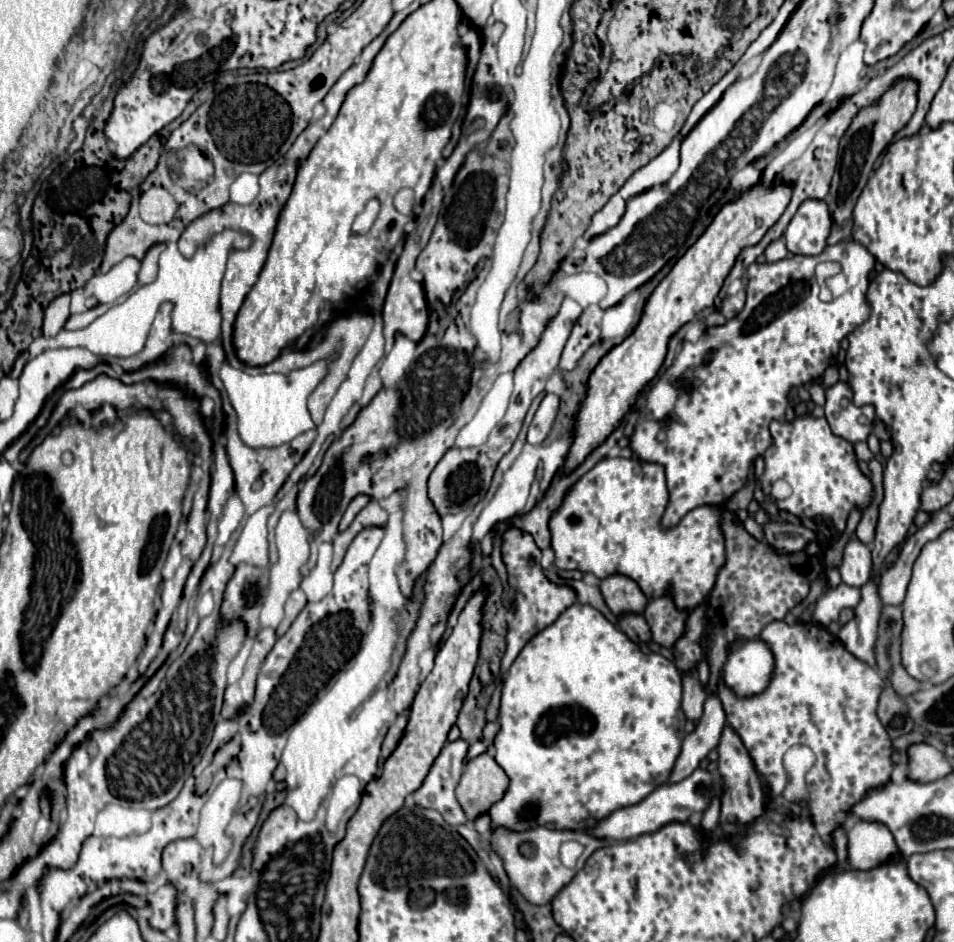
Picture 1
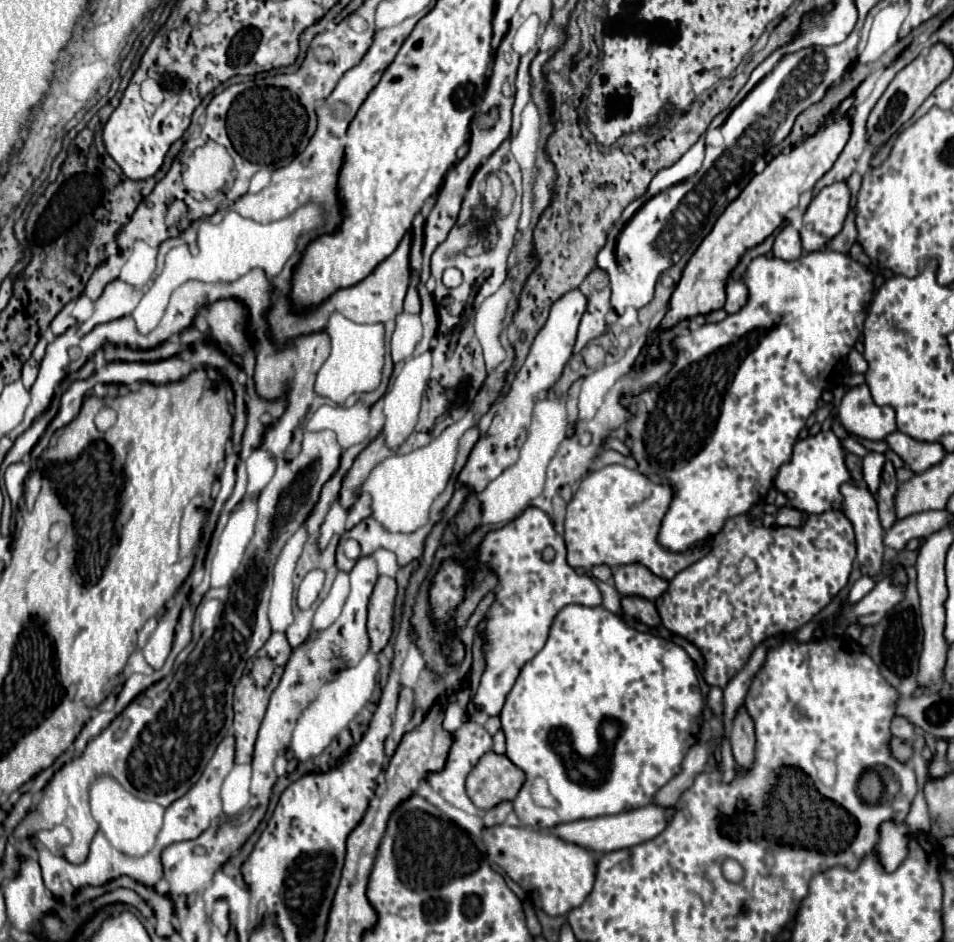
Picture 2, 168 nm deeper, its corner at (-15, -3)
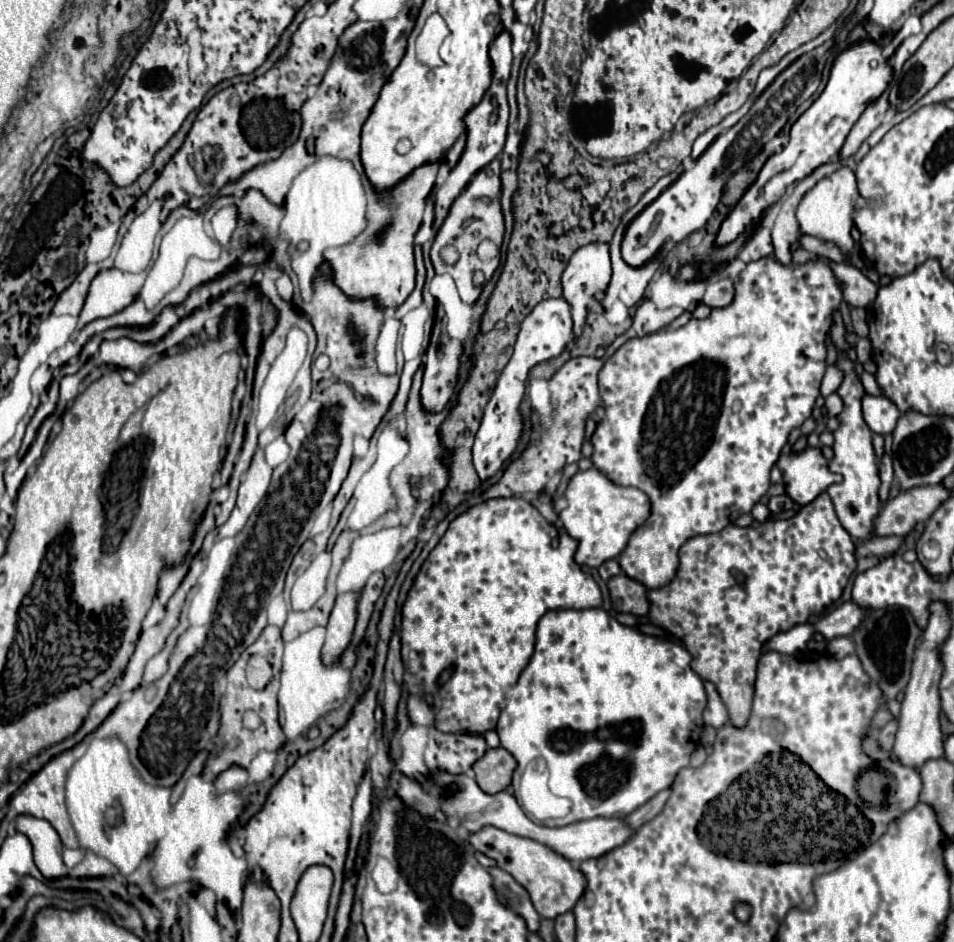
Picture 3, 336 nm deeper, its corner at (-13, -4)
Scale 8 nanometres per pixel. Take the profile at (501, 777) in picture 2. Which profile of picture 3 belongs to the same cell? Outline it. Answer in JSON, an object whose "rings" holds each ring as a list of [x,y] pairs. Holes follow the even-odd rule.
{"rings":[[[497,747],[497,749],[487,749],[483,759],[479,759],[473,765],[473,771],[483,791],[499,793],[507,789],[507,785],[511,783],[511,775],[515,767],[517,767],[515,757],[507,749]]]}

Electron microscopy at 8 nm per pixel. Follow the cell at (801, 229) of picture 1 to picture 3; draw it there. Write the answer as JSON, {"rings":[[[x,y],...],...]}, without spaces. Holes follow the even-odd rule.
{"rings":[[[841,167],[835,173],[831,173],[829,177],[821,179],[813,189],[809,189],[803,195],[801,203],[797,205],[799,229],[801,229],[801,233],[813,235],[813,237],[817,237],[821,241],[835,243],[847,255],[855,247],[855,241],[851,237],[853,213],[861,205],[869,205],[869,201],[865,201],[865,197],[861,197],[861,193],[857,193],[857,181],[855,181],[853,169],[851,167]]]}

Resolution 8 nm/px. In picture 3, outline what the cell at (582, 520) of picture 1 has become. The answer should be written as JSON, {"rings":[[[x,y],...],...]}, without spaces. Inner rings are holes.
{"rings":[[[597,469],[575,473],[565,489],[567,507],[559,513],[565,531],[579,543],[575,561],[587,567],[599,567],[607,559],[619,557],[627,547],[631,533],[649,517],[649,499],[635,487],[621,487]]]}

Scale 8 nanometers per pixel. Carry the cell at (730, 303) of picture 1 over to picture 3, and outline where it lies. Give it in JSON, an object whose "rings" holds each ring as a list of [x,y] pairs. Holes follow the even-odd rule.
{"rings":[[[721,277],[721,279],[713,281],[713,283],[707,287],[701,303],[707,305],[707,307],[711,307],[711,309],[715,309],[715,307],[725,307],[725,305],[729,305],[729,303],[733,301],[733,295],[735,295],[735,289],[733,289],[731,279]]]}

